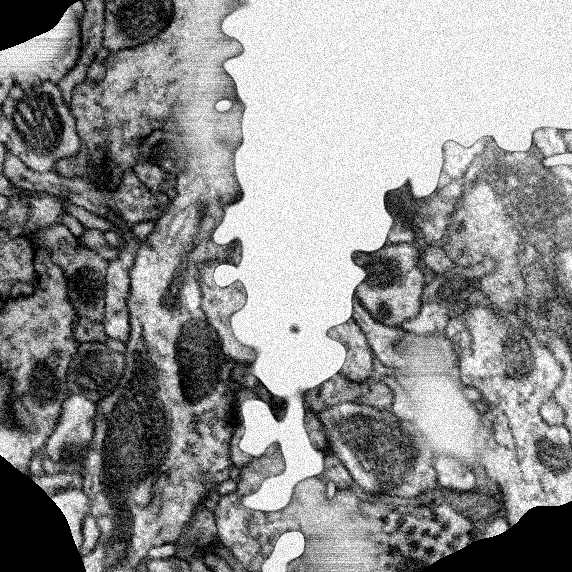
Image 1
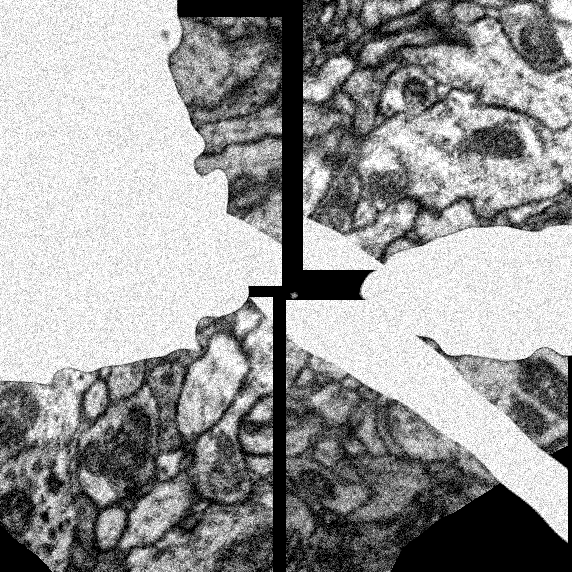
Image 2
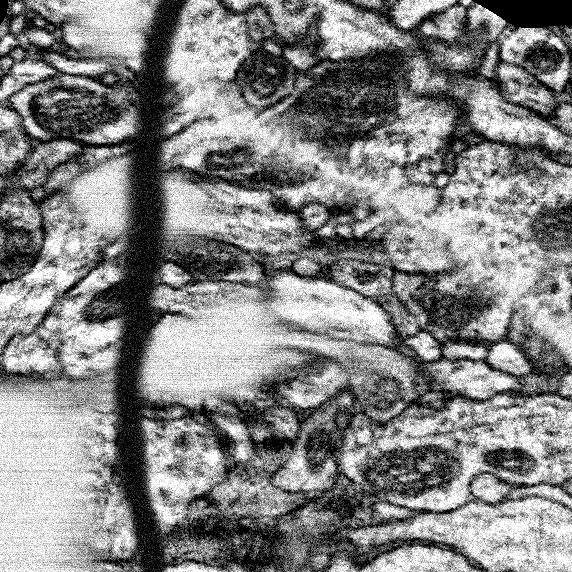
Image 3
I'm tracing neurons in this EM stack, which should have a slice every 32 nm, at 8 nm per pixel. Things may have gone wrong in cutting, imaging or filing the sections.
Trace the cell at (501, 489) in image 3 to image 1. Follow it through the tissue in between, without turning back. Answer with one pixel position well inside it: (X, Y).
(553, 413)

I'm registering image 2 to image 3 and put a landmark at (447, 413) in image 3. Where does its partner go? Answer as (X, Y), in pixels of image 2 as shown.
(188, 532)

